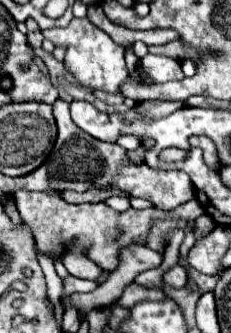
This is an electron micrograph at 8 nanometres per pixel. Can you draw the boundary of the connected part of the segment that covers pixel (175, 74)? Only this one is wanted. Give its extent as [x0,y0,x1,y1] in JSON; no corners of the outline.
[141,53,185,83]

